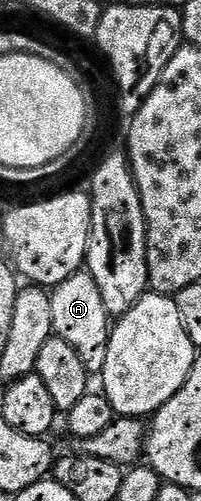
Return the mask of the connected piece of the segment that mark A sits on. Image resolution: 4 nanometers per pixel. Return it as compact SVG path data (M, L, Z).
M78 272L67 280L63 280L51 290L51 320L53 332L71 348L75 348L75 356L83 360L83 368L90 376L99 376L103 372L103 364L107 364L107 348L109 347L109 331L111 315L103 308L103 296L99 296L99 284L87 272Z

